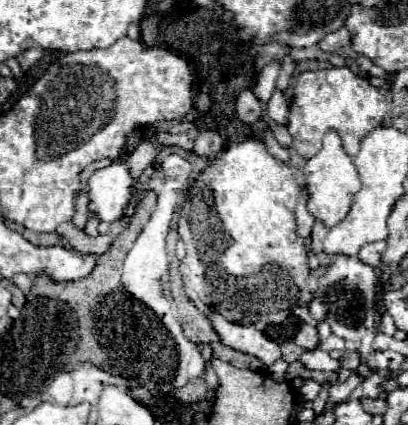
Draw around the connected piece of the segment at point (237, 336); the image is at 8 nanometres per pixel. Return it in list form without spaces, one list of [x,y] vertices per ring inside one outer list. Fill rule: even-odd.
[[[211,311],[211,321],[215,331],[219,333],[221,341],[229,345],[235,351],[243,351],[249,355],[255,355],[265,367],[273,365],[277,359],[281,359],[281,347],[265,337],[255,325],[237,325],[229,323],[223,315],[217,311]]]

